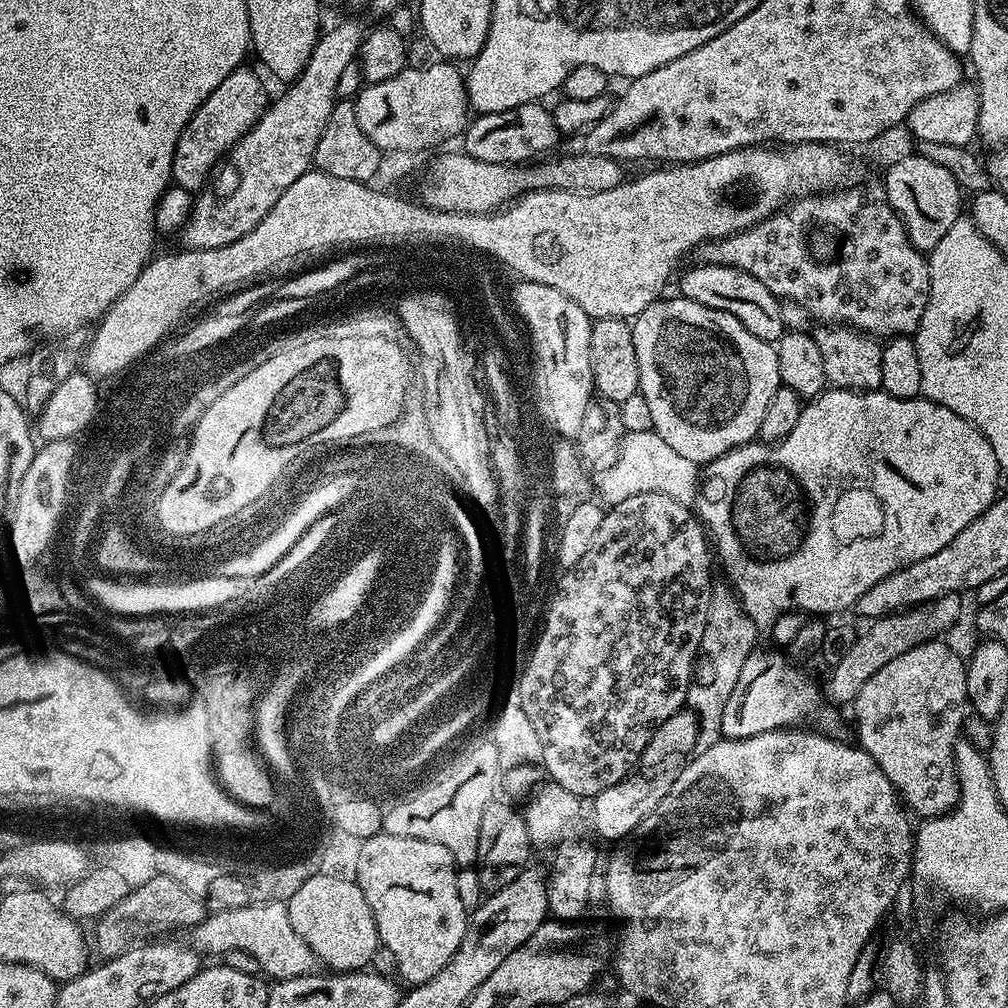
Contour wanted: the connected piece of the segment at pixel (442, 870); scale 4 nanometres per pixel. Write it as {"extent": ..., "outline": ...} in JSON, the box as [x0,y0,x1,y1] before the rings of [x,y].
{"extent":[354,832,470,986],"outline":[[[380,832],[362,848],[359,864],[360,869],[354,874],[355,882],[374,914],[382,947],[394,954],[399,979],[404,979],[408,986],[430,982],[430,978],[454,958],[454,950],[458,950],[462,934],[466,934],[470,915],[469,909],[462,906],[462,898],[458,898],[457,867],[450,850],[438,846],[438,842],[426,842],[419,836],[394,837]]]}

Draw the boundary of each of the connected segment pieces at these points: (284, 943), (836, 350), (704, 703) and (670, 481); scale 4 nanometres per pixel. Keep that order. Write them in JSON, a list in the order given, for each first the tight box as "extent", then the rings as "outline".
[{"extent":[190,898,318,981],"outline":[[[276,898],[270,902],[238,906],[205,915],[203,922],[191,928],[190,936],[191,947],[205,957],[220,958],[230,951],[245,951],[250,954],[250,958],[254,958],[254,962],[260,964],[260,972],[265,977],[272,976],[273,981],[309,975],[315,969],[312,967],[318,964],[310,946],[306,946],[306,942],[298,938],[294,926],[290,926],[287,903],[280,901],[279,904]]]},{"extent":[780,300,884,392],"outline":[[[792,300],[783,301],[780,309],[785,329],[794,332],[811,332],[812,337],[818,342],[818,350],[822,350],[822,366],[826,370],[826,378],[831,387],[845,388],[851,392],[874,392],[880,388],[884,350],[877,337],[843,326],[816,324],[814,327],[809,312]]]},{"extent":[694,582,758,750],"outline":[[[716,582],[712,585],[712,601],[710,610],[706,614],[706,626],[702,634],[700,643],[703,655],[714,662],[714,682],[710,687],[703,689],[700,701],[694,705],[695,711],[700,717],[700,733],[698,734],[697,749],[703,750],[714,746],[723,737],[722,714],[726,707],[727,699],[734,691],[734,686],[738,683],[738,676],[742,673],[742,666],[745,665],[746,658],[750,657],[752,651],[758,647],[756,641],[758,626],[740,605],[731,587],[724,582]]]},{"extent":[594,432,702,506],"outline":[[[630,432],[624,437],[618,462],[614,462],[610,470],[599,473],[594,492],[608,506],[626,502],[626,498],[634,498],[634,494],[643,492],[670,494],[674,502],[691,505],[696,499],[701,479],[702,472],[698,465],[690,462],[690,458],[682,458],[682,454],[677,454],[667,442],[662,442],[656,432]]]}]

